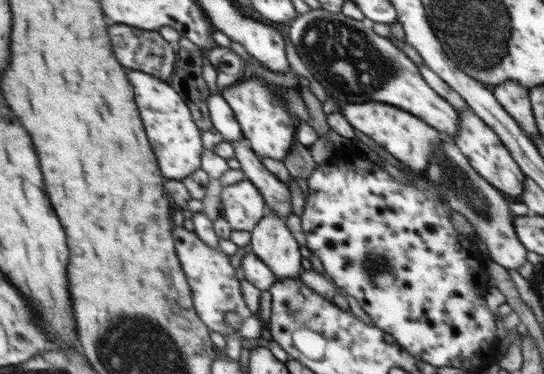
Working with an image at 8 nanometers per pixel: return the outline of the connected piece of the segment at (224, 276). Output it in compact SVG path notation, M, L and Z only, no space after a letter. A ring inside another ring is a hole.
M176 227L172 233L174 233L176 253L182 263L183 272L192 292L193 306L199 318L207 325L208 329L217 331L224 337L238 334L238 329L228 326L224 321L225 314L228 311L234 311L236 315L245 320L254 313L248 309L243 300L241 281L236 278L236 270L230 264L230 255L220 249L212 249L194 232L182 229L182 227Z

